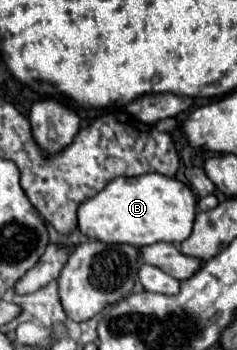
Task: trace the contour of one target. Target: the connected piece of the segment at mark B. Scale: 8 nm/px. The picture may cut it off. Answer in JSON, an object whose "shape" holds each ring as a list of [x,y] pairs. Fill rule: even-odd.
{"shape":[[[143,174],[135,178],[115,178],[93,198],[77,208],[79,230],[91,240],[105,244],[149,246],[155,242],[181,244],[187,240],[195,220],[195,196],[179,180],[163,174]]]}

